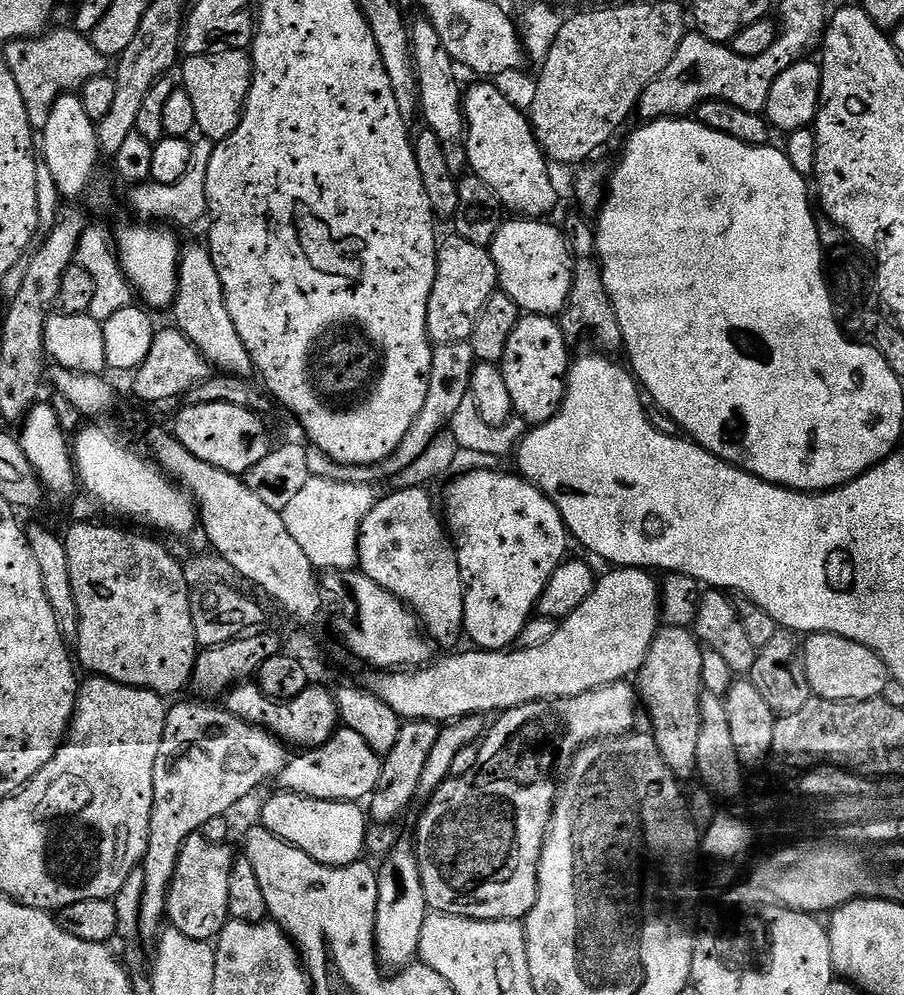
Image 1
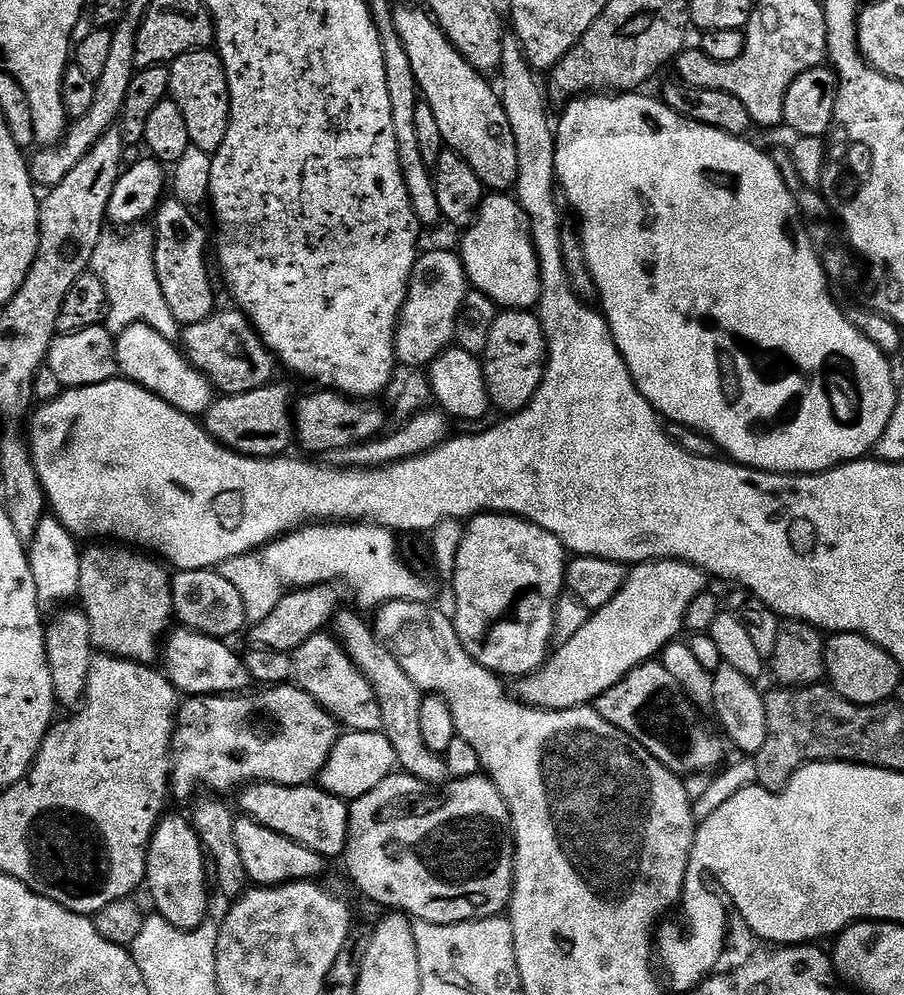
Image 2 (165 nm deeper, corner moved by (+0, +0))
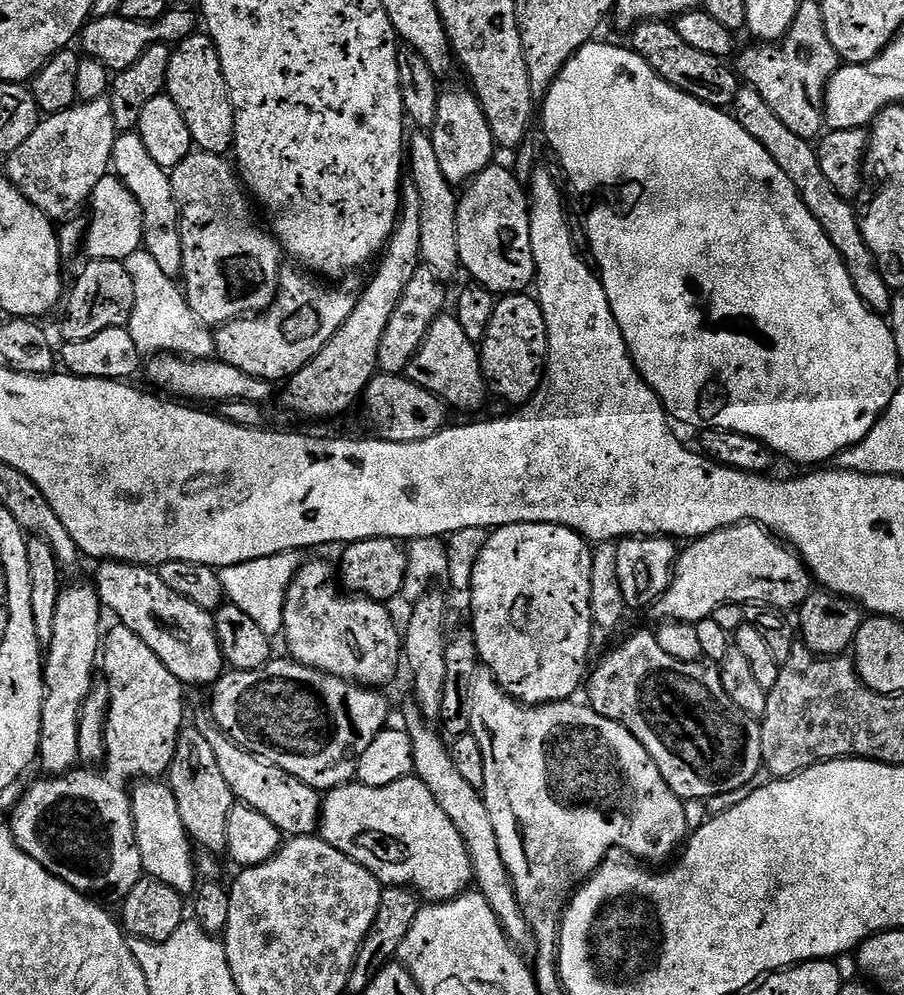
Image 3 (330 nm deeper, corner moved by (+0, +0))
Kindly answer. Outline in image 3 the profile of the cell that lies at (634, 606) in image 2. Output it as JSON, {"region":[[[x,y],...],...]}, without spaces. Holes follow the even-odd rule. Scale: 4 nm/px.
{"region":[[[741,522],[731,524],[729,528],[719,528],[717,532],[691,541],[687,547],[676,559],[670,586],[654,605],[654,612],[661,616],[661,621],[696,625],[698,621],[712,617],[714,610],[723,604],[760,604],[756,606],[767,606],[772,610],[796,610],[814,591],[814,581],[804,561],[787,543],[777,539],[759,522]]]}

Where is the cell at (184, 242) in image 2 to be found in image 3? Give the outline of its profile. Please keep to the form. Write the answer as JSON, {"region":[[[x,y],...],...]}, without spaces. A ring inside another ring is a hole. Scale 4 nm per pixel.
{"region":[[[121,132],[114,142],[111,171],[124,183],[126,190],[138,198],[144,219],[144,242],[142,248],[158,262],[163,273],[176,278],[182,273],[182,234],[180,233],[180,211],[174,198],[169,169],[158,166],[150,158],[140,133]]]}

